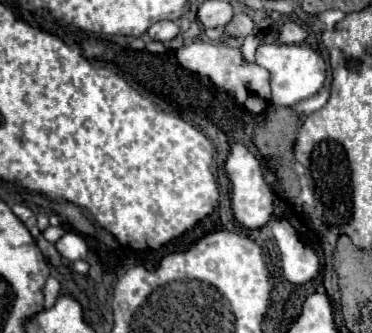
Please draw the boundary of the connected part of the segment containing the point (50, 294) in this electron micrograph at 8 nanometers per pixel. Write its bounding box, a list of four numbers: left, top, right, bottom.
[43,276,61,308]

